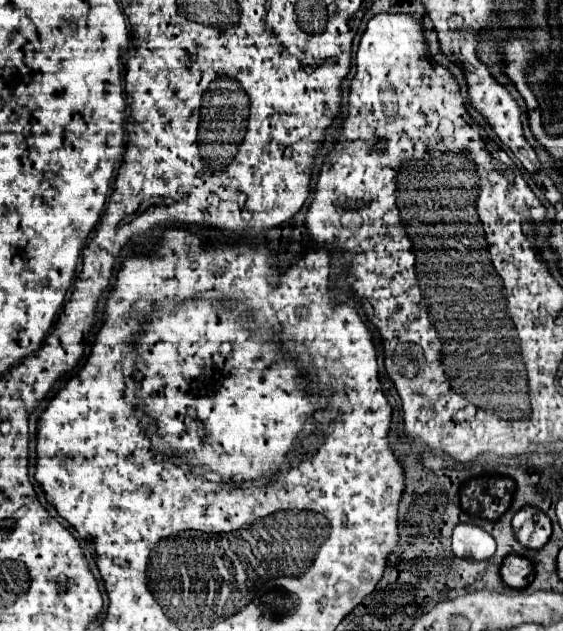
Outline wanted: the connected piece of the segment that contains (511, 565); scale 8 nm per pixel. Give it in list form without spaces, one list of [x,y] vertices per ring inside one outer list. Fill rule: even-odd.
[[[516,553],[508,555],[500,567],[502,581],[512,589],[524,589],[532,581],[532,575],[534,575],[532,563]]]

